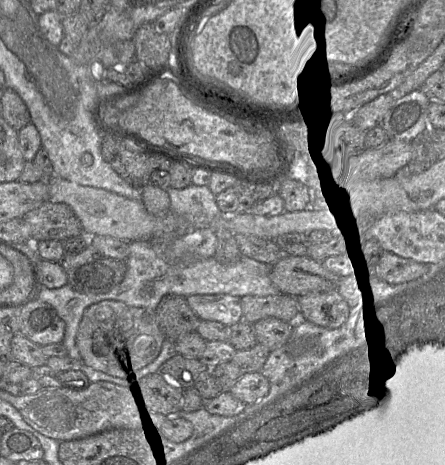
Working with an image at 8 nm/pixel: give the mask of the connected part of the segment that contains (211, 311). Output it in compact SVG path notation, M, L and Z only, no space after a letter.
M186 298L186 306L198 321L232 326L240 321L238 300Z

